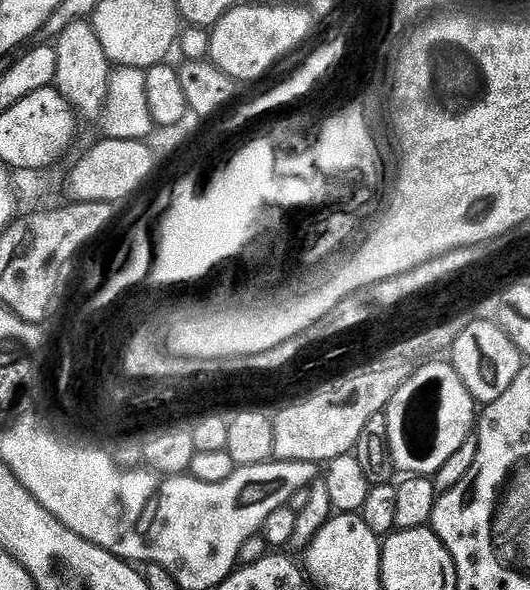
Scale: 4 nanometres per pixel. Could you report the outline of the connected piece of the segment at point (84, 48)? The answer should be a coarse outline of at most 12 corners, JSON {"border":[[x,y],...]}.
{"border":[[90,21],[54,43],[54,85],[76,115],[107,108],[113,63]]}

